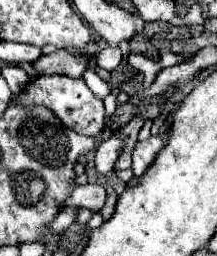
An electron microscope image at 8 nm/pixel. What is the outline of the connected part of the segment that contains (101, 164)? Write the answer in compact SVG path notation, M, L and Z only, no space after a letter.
M115 130L113 136L105 142L101 142L99 148L95 150L95 168L99 174L107 174L115 168L115 162L121 154L119 148L123 150L123 136L119 130Z

